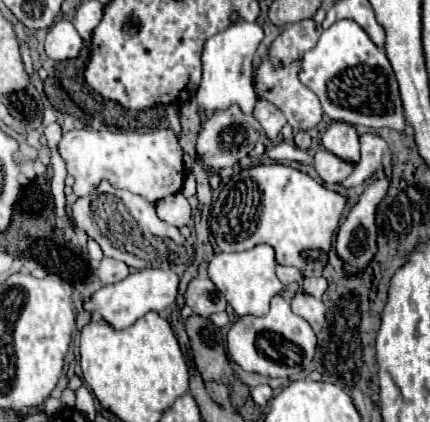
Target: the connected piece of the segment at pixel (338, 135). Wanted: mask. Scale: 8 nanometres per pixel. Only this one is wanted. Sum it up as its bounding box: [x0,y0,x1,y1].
[323,123,359,163]

